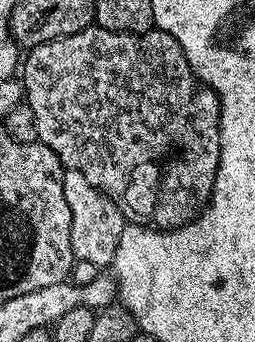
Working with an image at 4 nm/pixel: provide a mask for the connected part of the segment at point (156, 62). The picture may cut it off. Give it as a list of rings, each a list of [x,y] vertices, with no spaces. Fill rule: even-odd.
[[[89,27],[78,31],[74,35],[66,35],[59,37],[53,41],[47,41],[41,45],[35,45],[30,50],[27,50],[26,56],[22,61],[22,80],[24,82],[24,95],[26,104],[30,107],[30,111],[34,111],[34,123],[36,124],[36,136],[40,144],[50,147],[50,151],[54,151],[54,155],[58,155],[61,165],[65,169],[73,169],[74,171],[82,171],[82,175],[86,175],[86,180],[89,183],[94,183],[94,187],[98,187],[98,191],[106,194],[111,201],[118,207],[118,211],[122,211],[125,222],[130,225],[143,225],[153,229],[178,229],[182,225],[188,224],[190,221],[196,220],[200,216],[201,211],[207,206],[208,201],[212,198],[212,188],[214,187],[214,179],[216,172],[220,166],[220,100],[218,95],[212,92],[207,87],[201,87],[195,75],[192,73],[190,63],[186,63],[186,55],[182,51],[182,47],[178,47],[178,43],[174,39],[174,35],[163,33],[161,29],[153,28],[148,33],[115,33],[109,29],[99,27]]]

